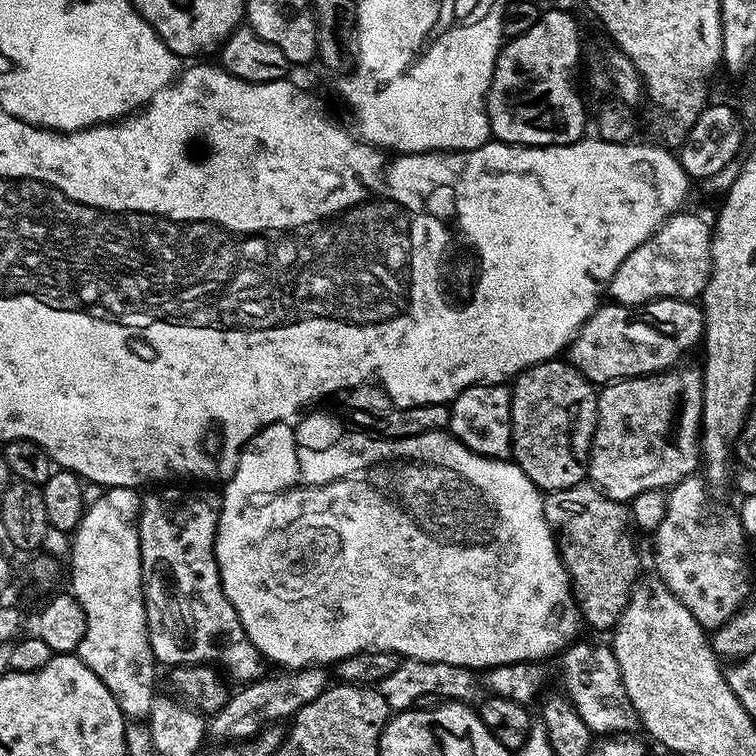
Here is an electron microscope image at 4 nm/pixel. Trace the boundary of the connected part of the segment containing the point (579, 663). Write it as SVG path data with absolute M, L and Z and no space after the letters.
M573 642L564 649L564 688L574 710L586 722L586 726L597 737L628 734L637 727L636 711L632 708L618 670L618 658L614 658L611 647L604 644L580 644Z

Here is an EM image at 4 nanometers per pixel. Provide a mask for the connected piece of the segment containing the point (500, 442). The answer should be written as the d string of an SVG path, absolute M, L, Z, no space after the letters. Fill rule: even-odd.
M507 383L475 384L451 401L447 431L474 454L507 460L512 454L512 390Z

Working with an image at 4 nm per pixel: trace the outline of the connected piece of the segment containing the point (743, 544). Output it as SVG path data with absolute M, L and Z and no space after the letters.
M693 474L682 478L672 485L667 493L668 505L666 506L666 518L662 518L660 525L656 527L654 539L656 539L656 568L655 575L669 588L694 614L696 621L706 630L714 630L722 626L733 614L749 603L748 595L752 592L752 568L748 565L748 547L750 541L744 534L744 528L740 524L739 515L728 508L719 508L712 501L709 485L703 475Z

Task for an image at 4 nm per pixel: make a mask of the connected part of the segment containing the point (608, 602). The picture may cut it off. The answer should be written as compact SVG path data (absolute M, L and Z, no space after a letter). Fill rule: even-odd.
M585 482L547 493L544 516L558 537L560 560L572 580L572 594L580 605L583 623L605 633L615 629L637 580L642 576L629 509L621 501L609 498L595 484Z

